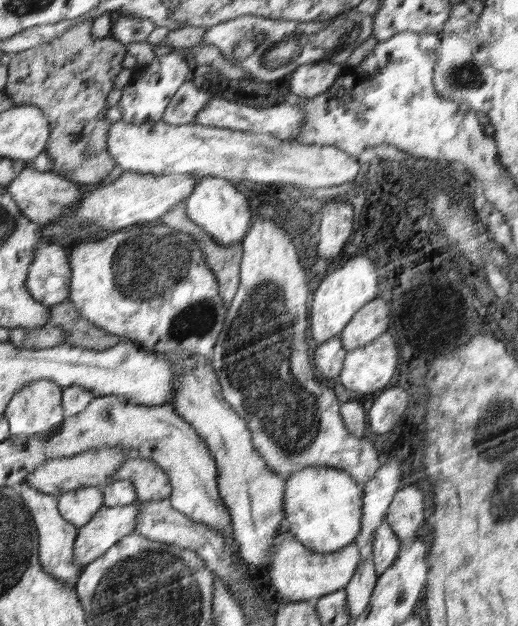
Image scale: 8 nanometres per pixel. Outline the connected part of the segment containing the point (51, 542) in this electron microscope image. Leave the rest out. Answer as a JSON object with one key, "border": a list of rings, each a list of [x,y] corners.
{"border":[[[23,482],[18,488],[21,490],[22,496],[34,513],[36,524],[39,525],[41,535],[40,557],[41,562],[43,562],[43,568],[51,576],[64,579],[68,581],[68,585],[76,587],[84,571],[84,569],[81,569],[81,565],[77,565],[77,561],[75,561],[75,545],[77,544],[77,537],[80,533],[79,526],[67,521],[67,518],[63,517],[59,509],[60,497],[45,493],[26,482]]]}

